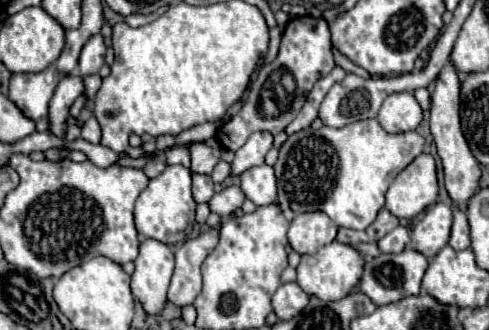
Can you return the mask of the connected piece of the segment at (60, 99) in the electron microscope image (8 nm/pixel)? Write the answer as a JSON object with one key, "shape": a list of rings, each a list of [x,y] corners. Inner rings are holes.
{"shape":[[[69,73],[63,75],[55,95],[51,99],[51,111],[49,111],[49,121],[51,121],[51,133],[65,137],[65,129],[67,129],[67,117],[69,117],[69,107],[71,103],[83,93],[83,77]]]}

